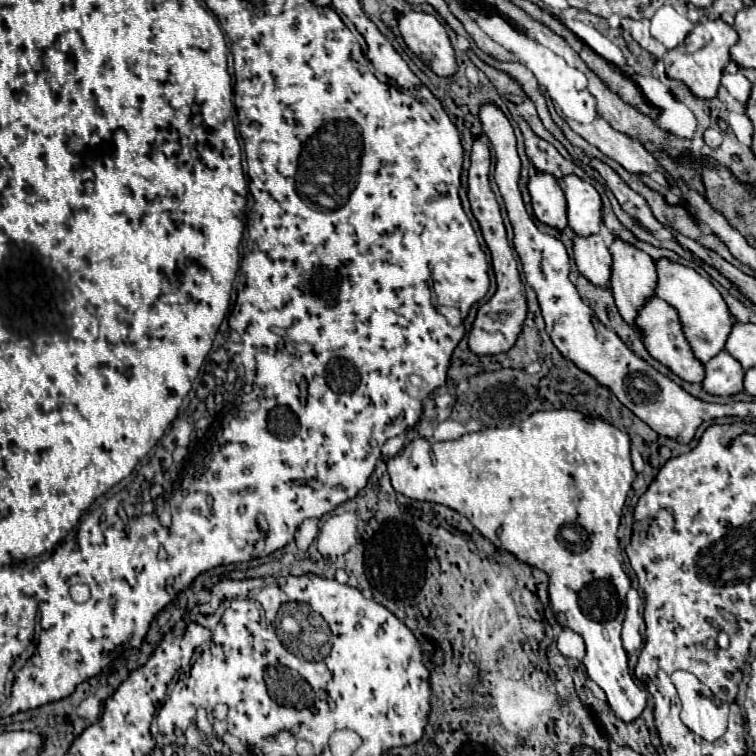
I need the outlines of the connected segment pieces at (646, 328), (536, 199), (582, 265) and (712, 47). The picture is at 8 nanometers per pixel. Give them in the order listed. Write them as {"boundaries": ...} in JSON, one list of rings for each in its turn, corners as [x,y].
{"boundaries":[[[[648,297],[644,305],[638,309],[634,325],[642,335],[644,347],[656,361],[666,365],[672,373],[676,373],[680,379],[688,383],[700,383],[704,379],[704,367],[700,361],[696,361],[696,357],[692,357],[692,349],[688,349],[688,341],[684,341],[684,333],[680,329],[680,319],[676,317],[676,309],[672,309],[666,301],[660,301],[660,297]]],[[[536,171],[528,179],[528,193],[532,197],[532,211],[538,221],[564,229],[568,225],[564,213],[564,193],[560,193],[560,183],[550,175]]],[[[574,235],[574,261],[578,271],[594,285],[608,287],[608,247],[600,235]]],[[[702,19],[694,31],[674,49],[670,49],[664,55],[664,65],[666,65],[666,75],[670,79],[682,81],[692,95],[696,95],[698,99],[712,99],[718,93],[720,87],[720,77],[722,77],[722,69],[726,67],[726,63],[730,61],[730,47],[738,41],[738,33],[724,23],[722,19]]]]}

